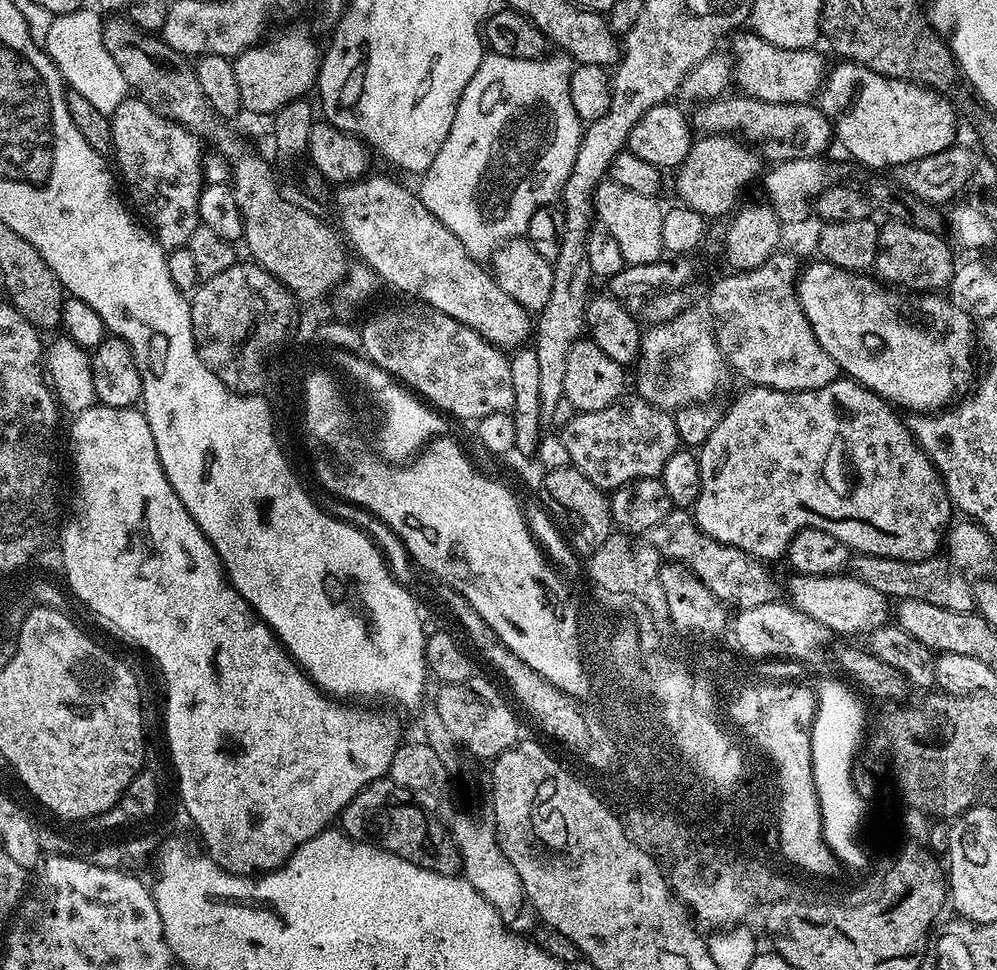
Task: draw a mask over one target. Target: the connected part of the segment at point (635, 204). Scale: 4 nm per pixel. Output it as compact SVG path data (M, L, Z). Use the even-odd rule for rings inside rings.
M611 182L596 187L595 215L602 227L614 234L614 242L618 242L618 250L622 250L625 265L649 264L665 255L662 246L664 208L660 202L657 197L637 194L635 190L626 190L626 186L618 186Z

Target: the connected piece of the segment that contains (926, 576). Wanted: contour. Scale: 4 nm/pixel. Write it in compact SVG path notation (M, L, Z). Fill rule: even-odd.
M856 554L850 560L851 575L858 577L866 586L874 586L878 594L893 601L917 600L942 606L942 610L972 612L973 601L970 580L951 560L939 555L929 556L927 560L899 560L889 556L865 556Z

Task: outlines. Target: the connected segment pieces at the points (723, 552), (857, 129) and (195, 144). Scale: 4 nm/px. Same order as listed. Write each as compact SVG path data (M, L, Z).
M673 510L668 512L666 518L662 518L662 522L658 522L658 526L652 528L650 539L652 539L652 542L650 542L651 547L656 549L665 561L685 564L716 595L717 600L728 606L733 604L733 609L739 610L762 606L763 604L773 603L777 599L776 580L768 573L769 565L765 561L759 560L756 556L746 554L734 546L723 544L707 536L696 525L696 518L691 511Z
M836 62L827 69L824 82L818 93L818 106L832 123L835 139L857 160L868 168L892 170L902 163L914 162L926 155L936 154L954 144L956 136L955 107L947 104L941 93L925 88L923 84L912 84L909 80L895 80L878 74L861 64Z
M139 98L123 100L118 110L110 113L110 119L115 167L123 187L128 187L127 199L130 204L132 199L135 215L147 225L165 253L185 247L194 230L201 227L200 193L206 187L202 171L206 149L200 145L201 137L167 120Z

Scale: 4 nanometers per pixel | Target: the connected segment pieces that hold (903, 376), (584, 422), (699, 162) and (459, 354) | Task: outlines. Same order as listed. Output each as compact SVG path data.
M821 259L815 263L799 273L796 296L822 350L834 358L845 377L869 388L889 404L912 408L908 410L916 414L943 410L973 387L972 355L976 348L978 352L978 332L973 317L957 308L947 295L893 290L871 275L847 272Z
M635 394L621 395L619 400L602 410L576 412L570 422L566 422L559 429L558 435L566 446L571 467L586 474L586 478L590 478L594 486L605 490L615 490L632 480L659 477L666 462L670 462L670 454L674 454L681 447L675 415L665 412L663 408L656 408Z
M701 135L699 139L693 143L692 149L688 151L686 158L674 172L674 176L676 176L676 192L680 195L679 203L685 208L702 214L706 218L724 215L724 217L727 217L729 213L737 207L738 201L741 199L741 197L739 198L740 191L742 191L756 175L758 175L757 177L761 175L760 164L762 165L761 157L757 155L747 143L741 142L731 135Z
M404 302L397 308L384 308L376 312L365 324L359 325L362 336L363 355L382 370L395 377L400 384L419 394L433 409L460 420L475 422L486 414L511 412L514 402L514 386L510 382L508 356L496 345L478 335L473 328L434 310L434 306L419 302Z

